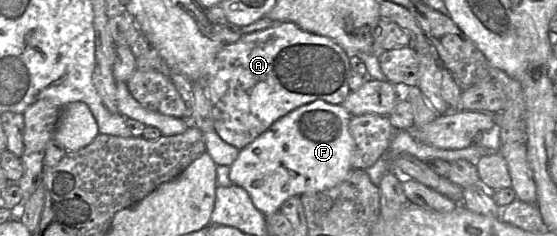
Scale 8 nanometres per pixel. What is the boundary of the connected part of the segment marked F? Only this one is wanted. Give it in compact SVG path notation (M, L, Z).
M316 100L296 108L278 119L240 150L238 157L230 166L230 180L249 193L254 206L265 216L280 212L283 203L290 197L336 186L352 171L354 139L349 132L351 117L352 115L341 104L329 104L323 100Z

